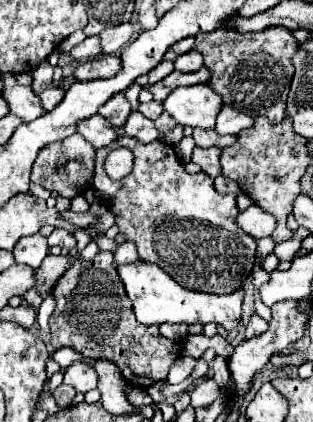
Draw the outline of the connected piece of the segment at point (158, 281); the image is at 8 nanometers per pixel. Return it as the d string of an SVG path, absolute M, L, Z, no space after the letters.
M131 262L131 264L117 264L115 266L127 296L133 302L135 316L141 324L219 324L225 330L233 330L239 320L241 320L241 304L243 304L243 290L237 290L227 296L217 296L217 294L203 294L203 292L189 292L183 286L179 286L169 274L165 274L157 264L147 264L147 262Z

